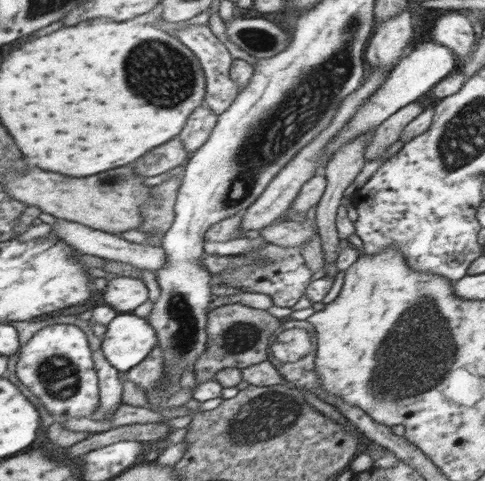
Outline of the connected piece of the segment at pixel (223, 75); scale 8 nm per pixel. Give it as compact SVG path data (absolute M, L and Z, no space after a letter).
M208 24L205 25L186 25L183 28L174 30L173 35L177 37L179 41L182 41L187 48L194 52L194 55L198 57L199 64L201 64L202 72L206 75L206 100L207 106L216 115L221 114L234 103L235 97L239 93L239 85L230 76L230 66L233 62L231 55L225 46L217 40L217 38L211 33L208 28Z

